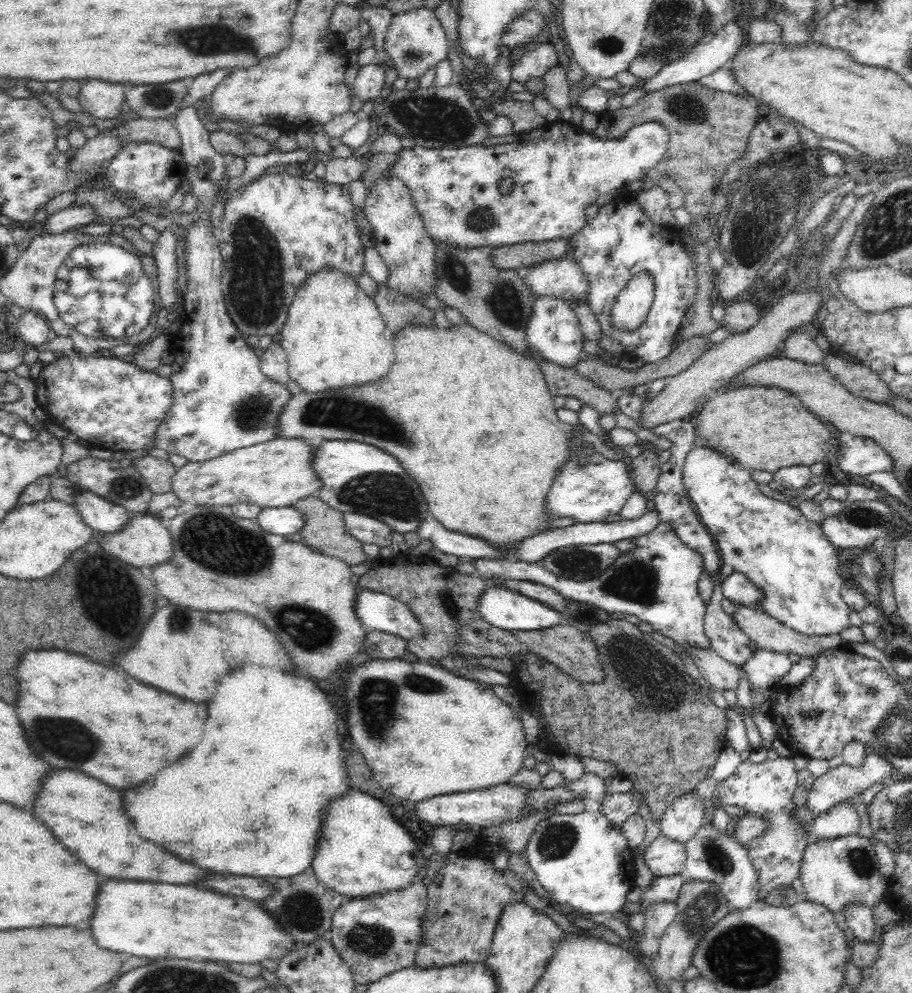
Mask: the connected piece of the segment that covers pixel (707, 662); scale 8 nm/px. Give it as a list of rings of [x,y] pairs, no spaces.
[[[688,647],[687,650],[709,686],[724,691],[736,691],[741,679],[742,668],[723,660],[712,647],[702,650]]]

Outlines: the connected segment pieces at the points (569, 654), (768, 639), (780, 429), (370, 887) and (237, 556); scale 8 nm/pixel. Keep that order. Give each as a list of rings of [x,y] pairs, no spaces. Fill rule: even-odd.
[[[566,621],[542,630],[515,630],[513,635],[534,654],[538,654],[538,656],[546,658],[548,662],[556,664],[562,672],[570,674],[572,678],[576,678],[580,682],[600,684],[606,678],[599,658],[597,643],[593,641],[592,635],[586,631],[580,631],[580,629],[569,625]]]
[[[741,606],[734,611],[733,620],[740,630],[743,630],[758,646],[766,648],[768,651],[783,654],[789,657],[789,654],[797,654],[798,657],[818,658],[825,650],[838,649],[843,647],[843,642],[840,640],[840,635],[805,635],[788,628],[782,623],[768,616],[764,611],[757,607]]]
[[[743,386],[727,391],[715,392],[705,403],[694,419],[696,434],[706,439],[708,447],[718,450],[745,471],[766,470],[775,473],[781,468],[791,466],[812,466],[822,462],[828,448],[828,442],[835,434],[828,424],[812,411],[804,408],[800,399],[779,388],[762,386]]]
[[[350,788],[340,800],[326,806],[318,840],[317,853],[312,861],[316,878],[328,888],[347,899],[384,896],[405,889],[415,881],[428,859],[388,806],[369,793]],[[402,854],[414,860],[414,866],[402,868],[398,863]]]
[[[228,505],[188,506],[170,522],[168,530],[174,546],[174,558],[166,566],[152,569],[158,591],[168,598],[168,602],[204,612],[238,610],[254,616],[280,638],[284,650],[302,675],[315,681],[331,677],[338,667],[359,652],[364,652],[366,632],[356,614],[358,592],[350,566],[338,558],[317,553],[306,544],[269,534],[261,530],[254,520],[236,517]]]

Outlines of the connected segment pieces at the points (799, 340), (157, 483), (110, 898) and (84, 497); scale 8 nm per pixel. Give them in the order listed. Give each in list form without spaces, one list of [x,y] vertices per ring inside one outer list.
[[[804,329],[785,338],[781,356],[800,362],[820,364],[824,360],[824,351],[814,342],[811,331]]]
[[[148,454],[131,458],[130,462],[142,475],[154,495],[171,491],[171,478],[177,468],[170,461]]]
[[[108,880],[106,884],[102,884],[102,890],[98,892],[98,908],[94,918],[90,920],[92,926],[92,934],[96,938],[96,942],[112,952],[128,952],[136,958],[186,958],[186,960],[212,960],[212,962],[250,962],[250,964],[261,963],[268,961],[280,962],[285,956],[288,956],[294,947],[296,940],[294,936],[288,934],[276,921],[272,914],[264,912],[258,902],[254,900],[246,900],[242,896],[230,898],[224,894],[216,894],[210,890],[198,890],[194,886],[176,886],[176,884],[154,884],[154,882],[118,882],[118,880]]]
[[[74,488],[74,493],[73,505],[93,532],[118,534],[133,521],[131,513],[122,506],[114,505],[90,491]]]

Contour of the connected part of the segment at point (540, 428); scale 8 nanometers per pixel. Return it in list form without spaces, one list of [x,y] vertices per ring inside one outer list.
[[[408,326],[393,337],[393,351],[396,354],[392,370],[388,378],[382,378],[382,382],[374,382],[370,386],[358,386],[358,388],[340,388],[340,390],[329,390],[325,393],[306,393],[302,391],[296,396],[291,396],[290,400],[283,406],[282,412],[278,414],[278,430],[276,437],[293,438],[344,438],[344,440],[356,440],[356,442],[366,442],[370,446],[378,446],[380,450],[388,452],[394,456],[400,466],[406,470],[406,474],[422,488],[422,497],[428,504],[428,513],[434,517],[445,530],[456,532],[469,538],[478,538],[495,550],[501,550],[508,556],[516,546],[528,538],[534,538],[538,534],[548,532],[547,524],[555,517],[544,512],[544,502],[555,481],[557,474],[561,471],[563,464],[572,456],[571,443],[569,441],[568,430],[571,425],[563,423],[556,416],[556,410],[552,407],[553,394],[548,390],[548,385],[542,377],[542,371],[538,369],[540,362],[536,362],[530,357],[524,357],[510,347],[492,339],[492,337],[478,331],[472,326],[459,328],[455,326],[452,330],[442,330],[442,328],[425,328],[424,326]]]

